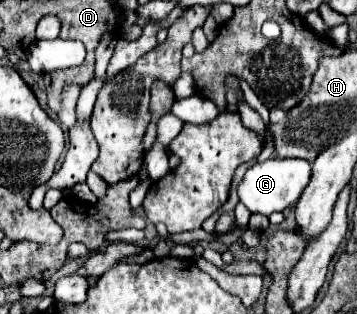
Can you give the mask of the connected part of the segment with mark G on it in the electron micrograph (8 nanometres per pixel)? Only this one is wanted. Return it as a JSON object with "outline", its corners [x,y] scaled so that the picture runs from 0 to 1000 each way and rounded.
{"outline":[[[756,503],[734,522],[711,522],[689,554],[678,586],[667,592],[667,624],[672,643],[683,643],[695,656],[700,675],[728,675],[728,682],[762,682],[762,675],[790,675],[796,662],[818,656],[846,605],[857,599],[857,586],[868,580],[868,554],[874,554],[874,529],[857,510],[835,510],[835,503]]]}

